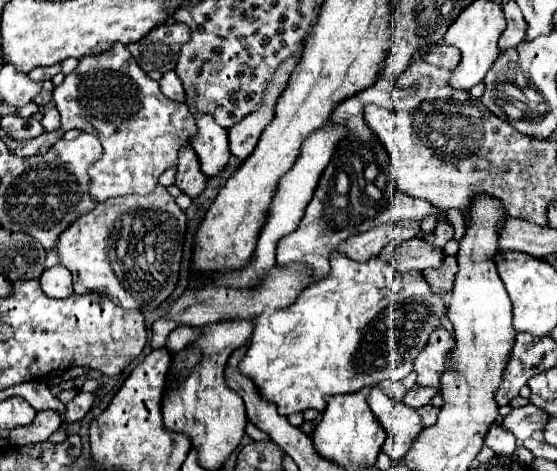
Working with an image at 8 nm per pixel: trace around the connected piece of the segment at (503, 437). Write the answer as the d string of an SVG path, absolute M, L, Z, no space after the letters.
M489 427L485 435L485 445L491 447L497 455L513 455L517 447L513 433L507 433L503 427Z

